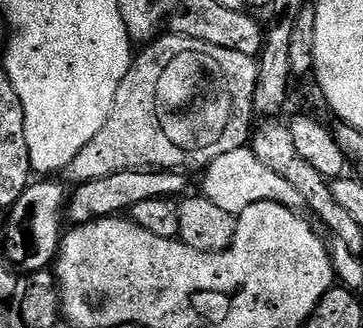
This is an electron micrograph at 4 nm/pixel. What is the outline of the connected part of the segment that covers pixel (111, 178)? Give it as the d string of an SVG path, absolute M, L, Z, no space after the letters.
M132 169L119 171L119 175L106 175L104 179L91 179L91 183L76 186L73 191L75 193L68 194L64 220L70 226L76 227L95 223L99 219L128 214L135 203L143 203L146 199L180 198L186 192L185 177L184 172L172 169Z

